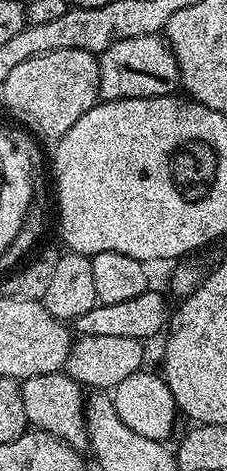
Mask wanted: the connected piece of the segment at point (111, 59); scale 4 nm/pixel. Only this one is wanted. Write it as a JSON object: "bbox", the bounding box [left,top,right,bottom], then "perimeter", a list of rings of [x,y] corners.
{"bbox":[98,35,181,99],"perimeter":[[[147,35],[146,37],[130,37],[127,41],[114,41],[110,49],[99,52],[98,58],[98,89],[100,99],[149,99],[155,95],[170,95],[181,86],[178,61],[174,57],[171,47],[160,35]]]}

